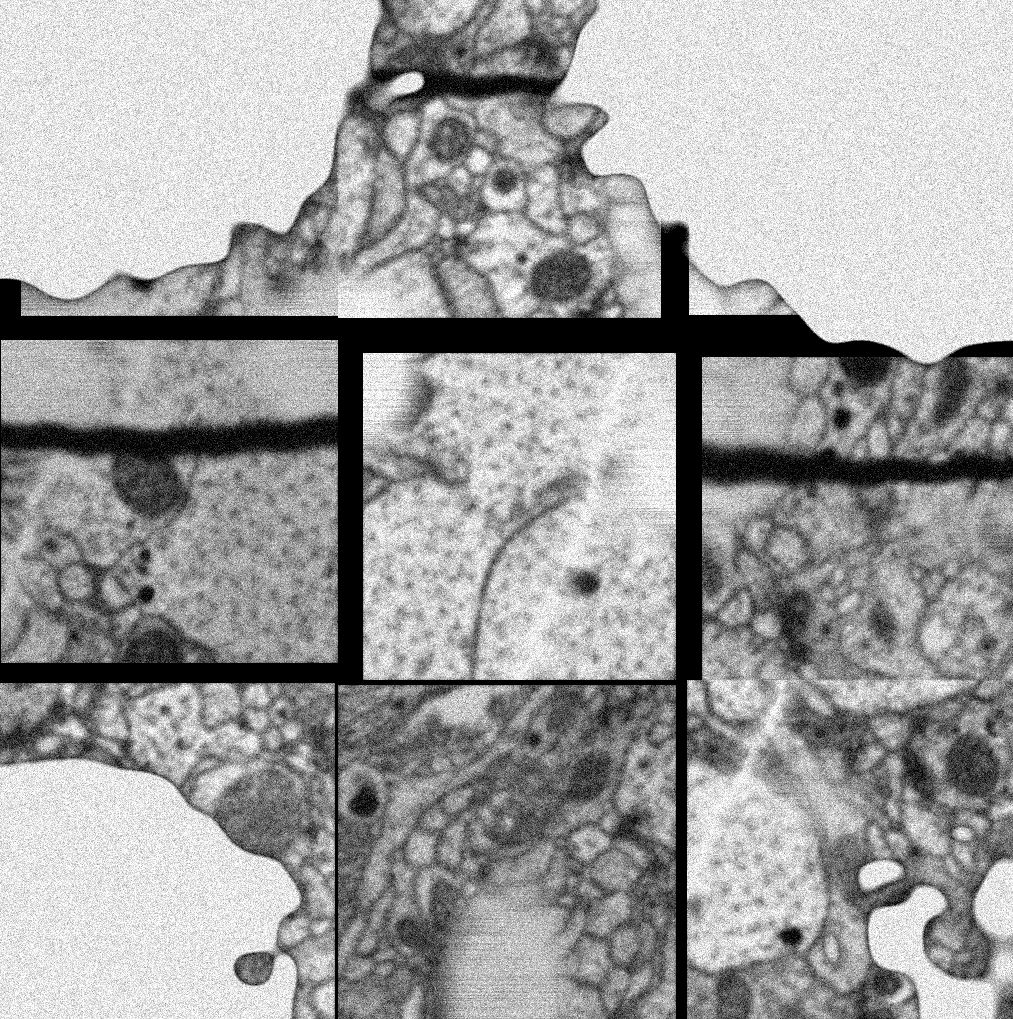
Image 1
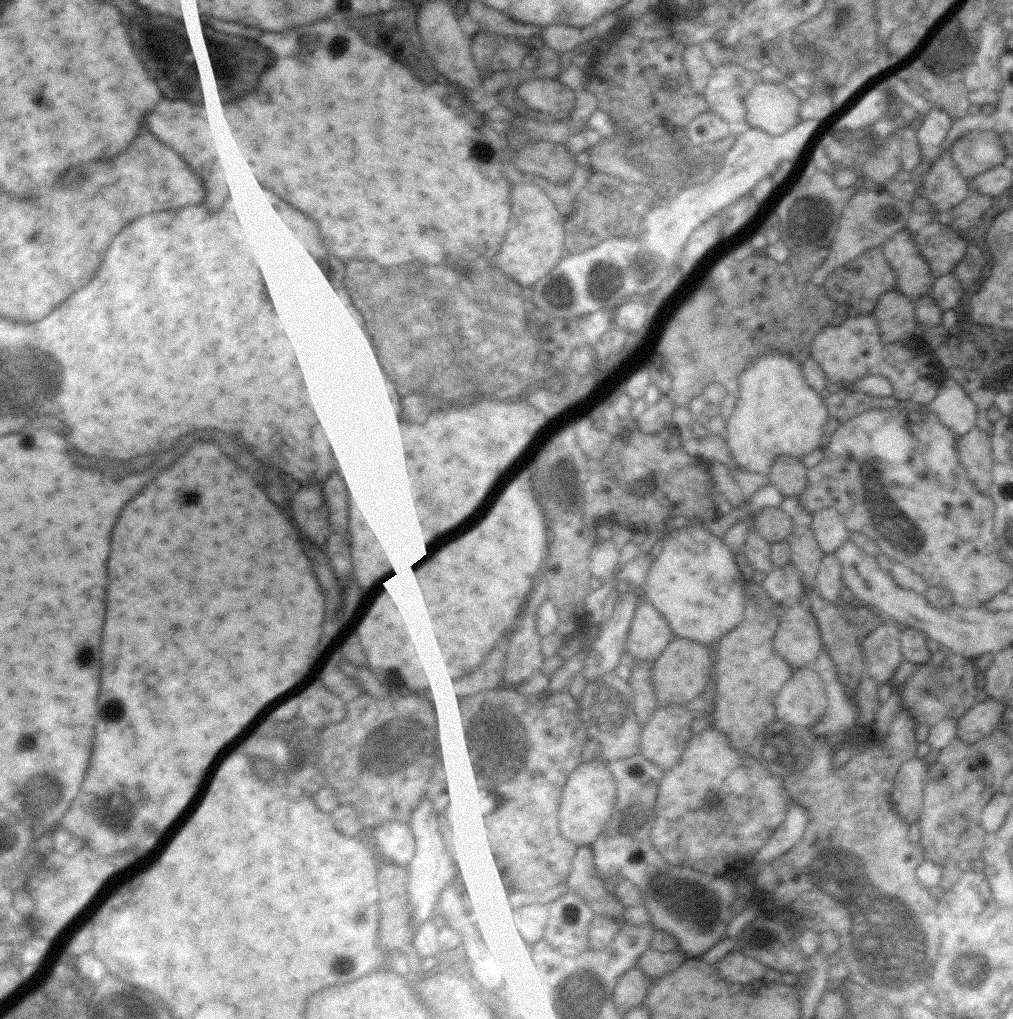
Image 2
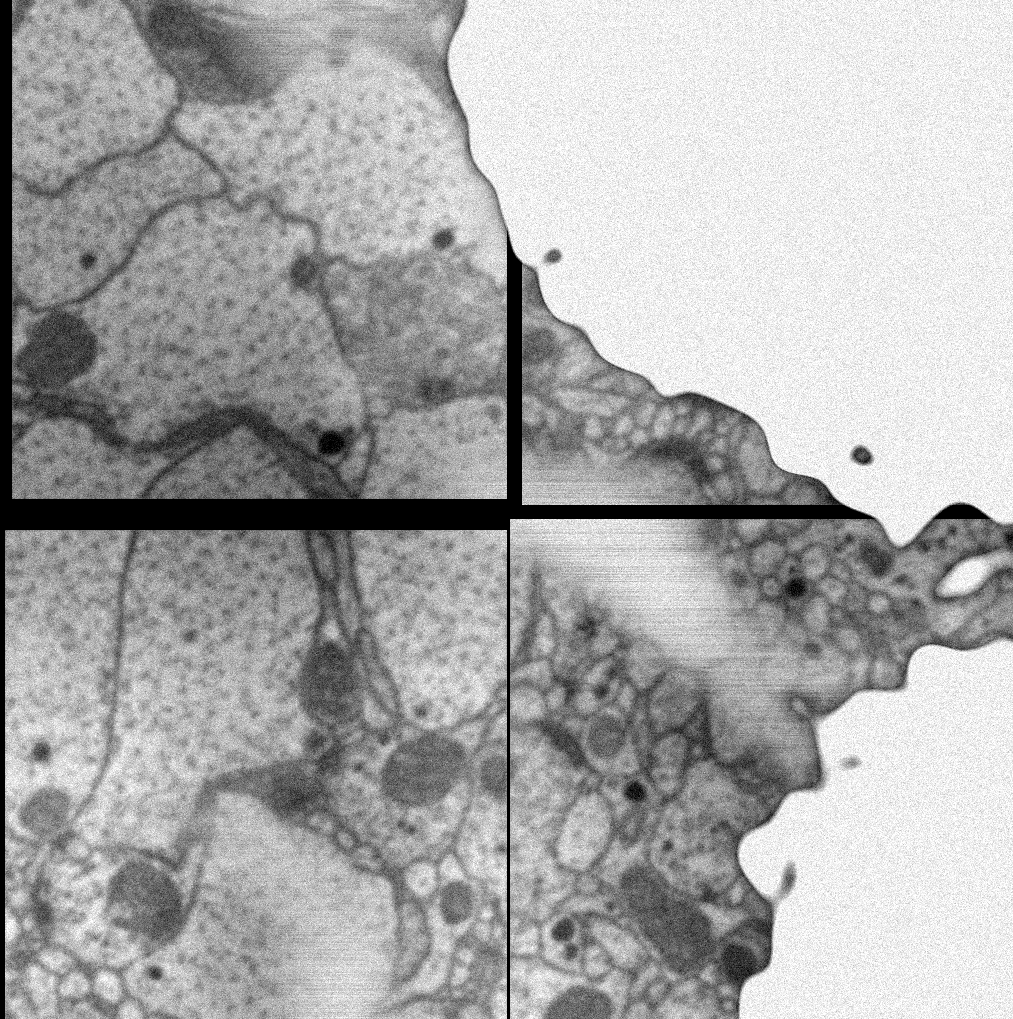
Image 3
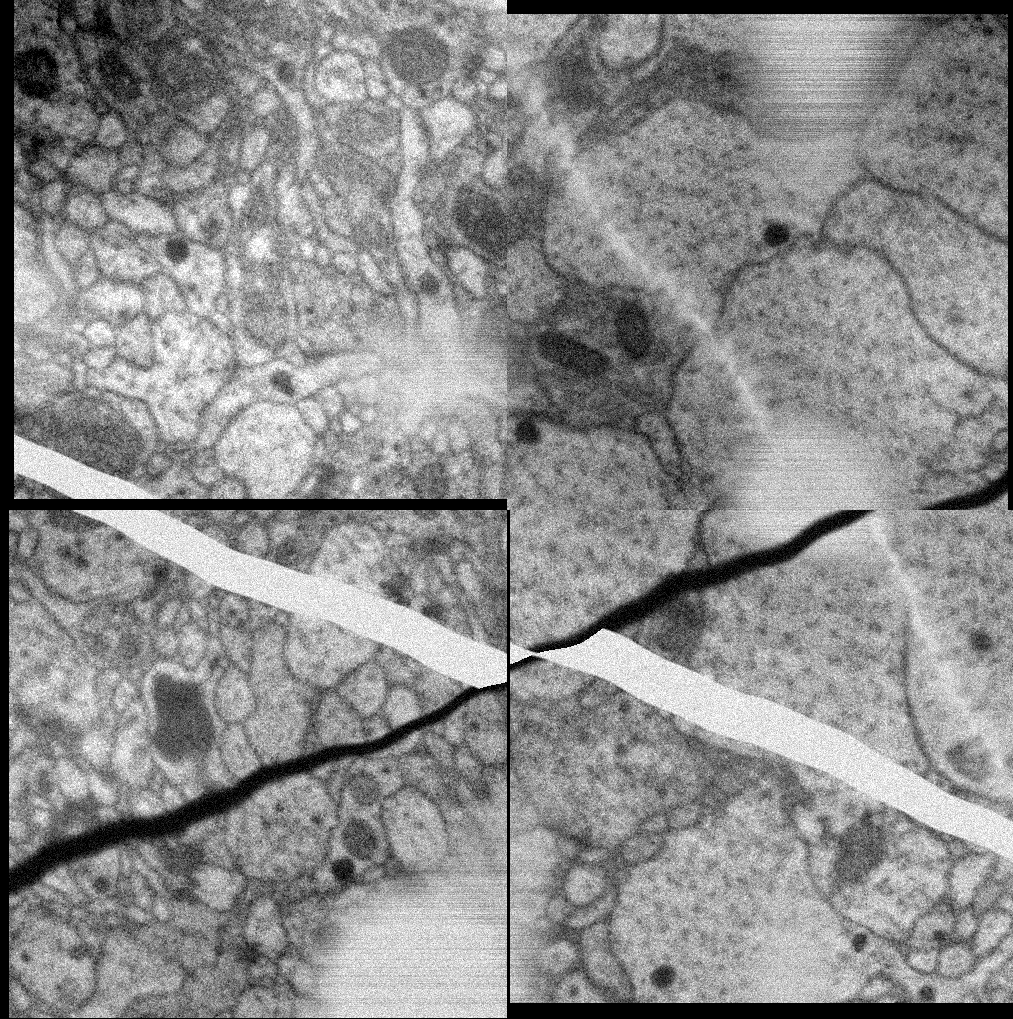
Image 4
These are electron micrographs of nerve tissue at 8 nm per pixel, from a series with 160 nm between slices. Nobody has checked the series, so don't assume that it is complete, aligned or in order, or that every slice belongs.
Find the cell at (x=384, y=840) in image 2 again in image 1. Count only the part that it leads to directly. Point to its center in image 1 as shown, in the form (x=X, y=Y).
(x=401, y=133)

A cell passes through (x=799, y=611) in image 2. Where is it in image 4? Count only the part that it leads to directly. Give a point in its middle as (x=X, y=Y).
(x=234, y=702)

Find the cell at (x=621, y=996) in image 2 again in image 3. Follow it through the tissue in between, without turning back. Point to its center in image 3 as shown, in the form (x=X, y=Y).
(x=638, y=1016)

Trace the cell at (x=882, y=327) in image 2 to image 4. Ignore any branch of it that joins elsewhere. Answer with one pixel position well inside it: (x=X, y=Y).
(x=132, y=341)

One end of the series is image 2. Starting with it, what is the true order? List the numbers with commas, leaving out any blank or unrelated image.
2, 3, 1, 4

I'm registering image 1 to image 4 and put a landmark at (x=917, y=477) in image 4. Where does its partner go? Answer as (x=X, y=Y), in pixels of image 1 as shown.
(x=469, y=496)

